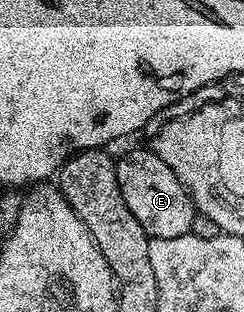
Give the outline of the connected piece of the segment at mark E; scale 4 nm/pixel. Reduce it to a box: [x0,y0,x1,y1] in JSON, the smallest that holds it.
[116,147,197,239]

